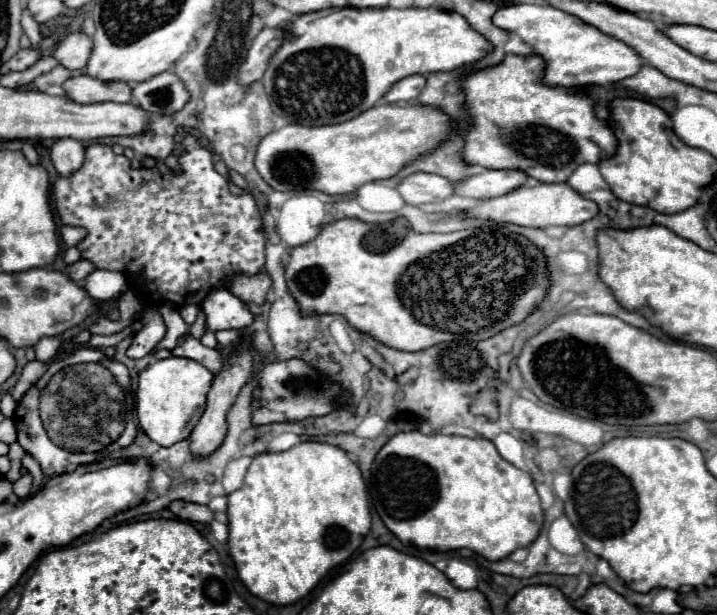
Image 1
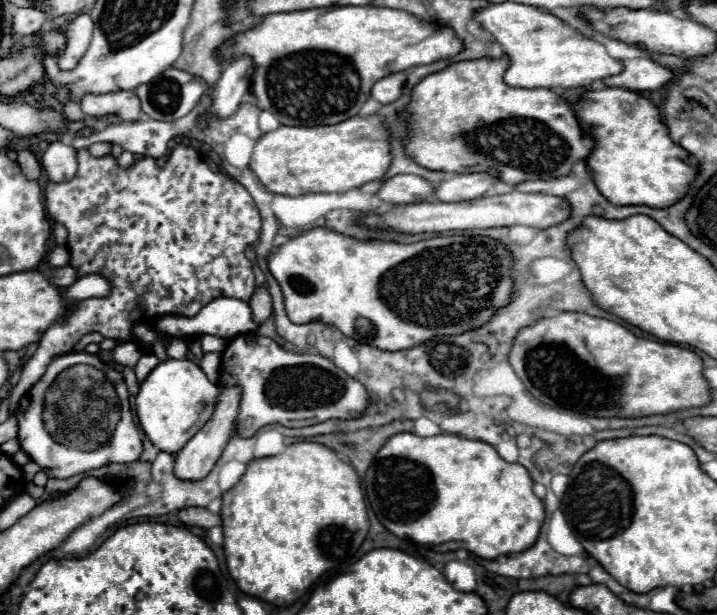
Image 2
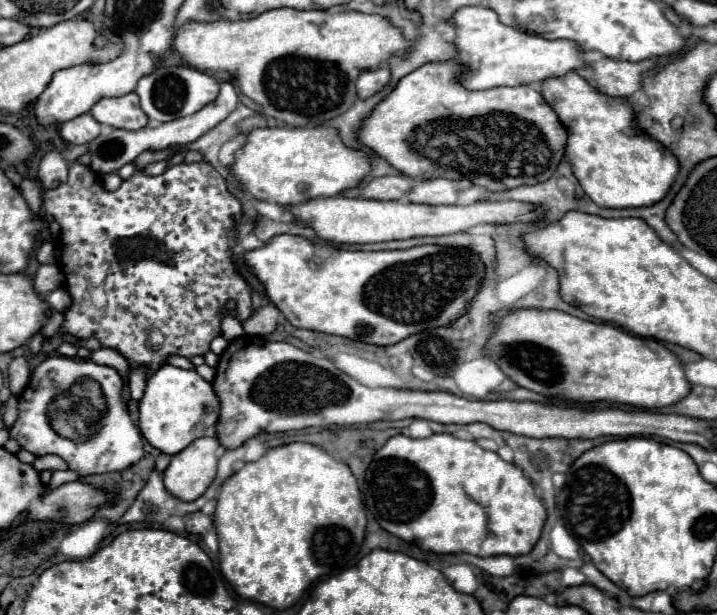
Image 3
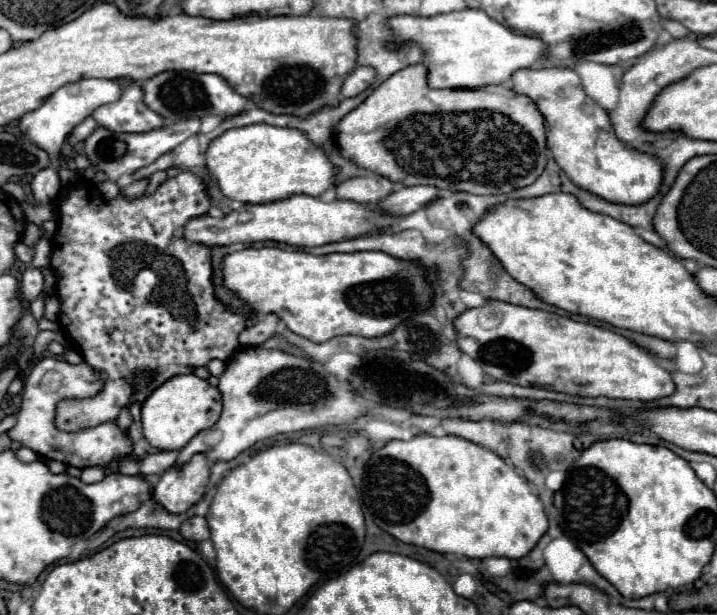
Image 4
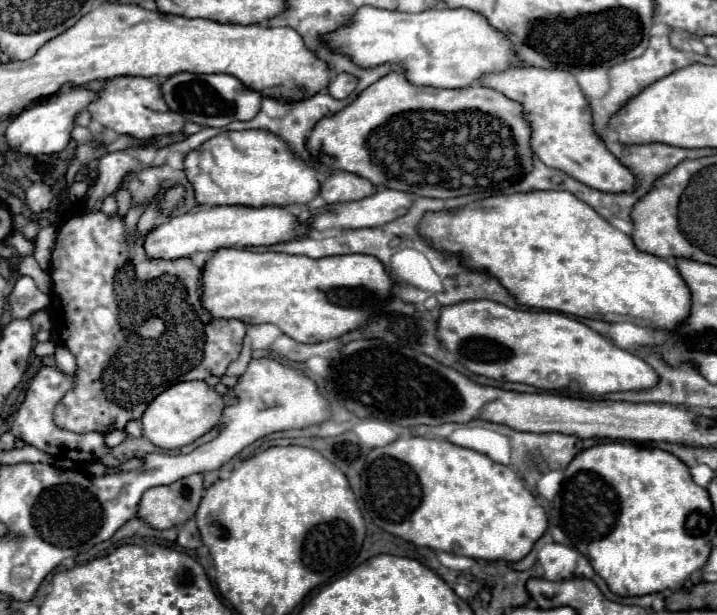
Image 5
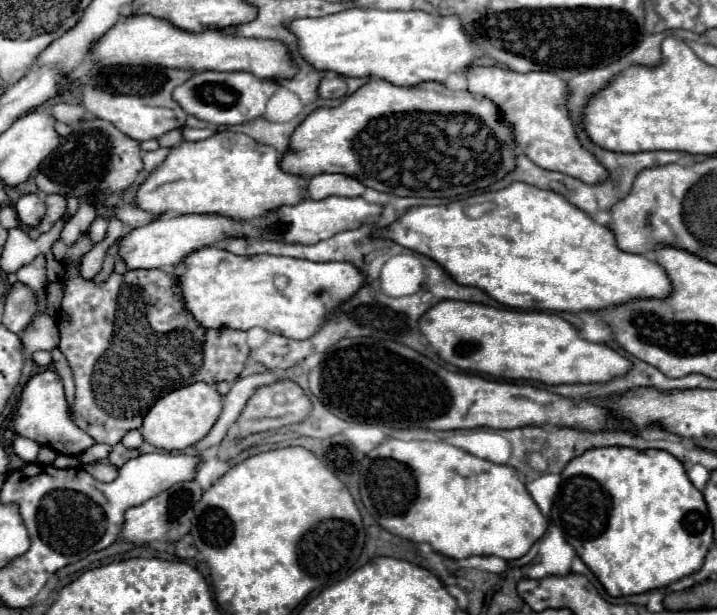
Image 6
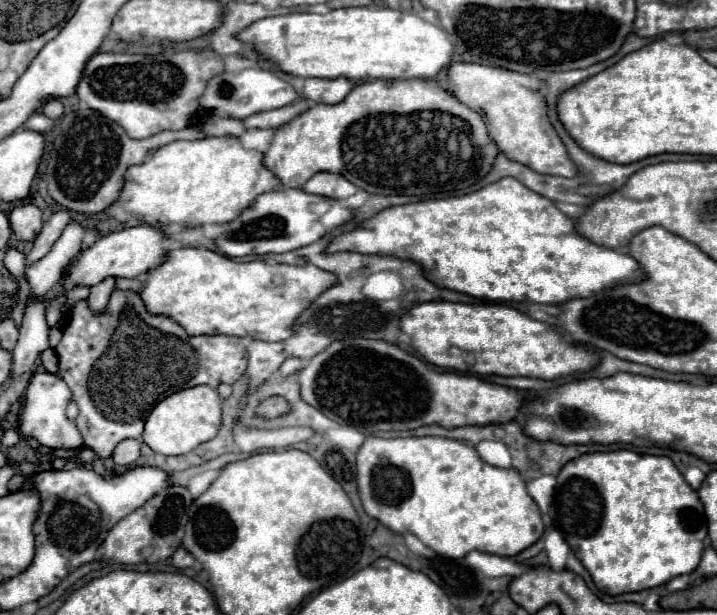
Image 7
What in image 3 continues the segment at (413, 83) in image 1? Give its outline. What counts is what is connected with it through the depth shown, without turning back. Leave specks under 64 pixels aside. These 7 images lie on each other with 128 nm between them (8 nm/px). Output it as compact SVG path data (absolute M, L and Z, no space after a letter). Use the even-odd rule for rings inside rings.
M376 68L376 70L366 70L358 76L356 80L356 92L358 98L370 98L374 96L378 90L384 88L384 84L390 80L390 72L388 68Z

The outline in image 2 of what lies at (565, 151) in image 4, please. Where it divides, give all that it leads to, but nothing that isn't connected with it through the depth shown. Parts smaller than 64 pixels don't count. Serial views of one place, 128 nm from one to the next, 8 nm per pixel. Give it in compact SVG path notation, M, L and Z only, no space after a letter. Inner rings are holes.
M624 88L588 90L586 102L580 102L576 116L584 136L594 140L586 166L592 172L596 188L610 204L666 208L686 194L696 168L684 162L688 160L688 152L672 142L668 128L660 120L660 110L648 98Z

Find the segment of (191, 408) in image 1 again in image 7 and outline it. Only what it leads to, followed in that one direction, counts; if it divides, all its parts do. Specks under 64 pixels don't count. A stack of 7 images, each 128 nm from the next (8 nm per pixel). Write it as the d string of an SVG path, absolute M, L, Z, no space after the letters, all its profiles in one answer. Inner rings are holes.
M196 386L164 398L148 416L142 440L158 454L188 454L206 440L212 440L222 424L222 400L214 388Z

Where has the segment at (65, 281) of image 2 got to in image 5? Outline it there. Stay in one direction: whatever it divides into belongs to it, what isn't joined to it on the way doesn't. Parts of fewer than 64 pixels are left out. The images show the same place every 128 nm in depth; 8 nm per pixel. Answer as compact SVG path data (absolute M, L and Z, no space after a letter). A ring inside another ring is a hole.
M20 276L14 284L12 294L8 296L8 304L10 304L12 318L24 320L24 318L30 318L34 312L50 306L50 296L40 292L32 278Z

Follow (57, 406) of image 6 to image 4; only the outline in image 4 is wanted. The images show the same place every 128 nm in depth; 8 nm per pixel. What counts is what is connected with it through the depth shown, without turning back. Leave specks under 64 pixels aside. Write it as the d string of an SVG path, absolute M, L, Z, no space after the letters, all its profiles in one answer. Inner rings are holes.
M42 358L30 372L24 392L22 392L22 406L18 412L18 422L12 430L8 430L8 436L28 448L32 448L36 454L48 458L48 460L58 460L66 462L70 466L86 468L86 466L106 466L114 460L114 456L126 456L132 450L132 444L128 436L112 424L100 424L94 428L89 428L70 434L58 430L54 426L54 410L56 404L62 398L84 398L84 396L94 396L100 392L100 384L104 384L104 376L100 372L88 368L88 364L80 362L76 366L64 362L64 360L54 360L54 358Z

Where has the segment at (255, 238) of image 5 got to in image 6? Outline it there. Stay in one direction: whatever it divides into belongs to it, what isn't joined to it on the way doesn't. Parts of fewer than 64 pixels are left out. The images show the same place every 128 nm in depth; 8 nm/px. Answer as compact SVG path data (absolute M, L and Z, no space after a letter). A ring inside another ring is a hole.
M186 214L186 216L164 216L158 222L150 222L146 226L134 228L118 240L118 256L124 260L126 270L152 270L176 266L180 260L204 246L214 244L224 238L224 234L240 228L240 222L226 216L210 216L210 214Z

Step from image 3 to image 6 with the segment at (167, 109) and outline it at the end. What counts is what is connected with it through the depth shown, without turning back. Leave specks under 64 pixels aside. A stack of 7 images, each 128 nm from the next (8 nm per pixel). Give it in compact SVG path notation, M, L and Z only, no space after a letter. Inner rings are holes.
M200 72L174 92L174 100L192 116L214 126L234 126L264 116L266 102L276 92L278 82L256 78L250 72Z

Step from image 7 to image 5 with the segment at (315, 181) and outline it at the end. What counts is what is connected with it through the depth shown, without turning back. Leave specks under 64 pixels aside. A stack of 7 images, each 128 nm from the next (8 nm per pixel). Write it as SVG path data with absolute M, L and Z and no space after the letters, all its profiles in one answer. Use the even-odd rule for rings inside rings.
M334 172L326 176L320 184L320 196L324 198L326 204L336 204L344 200L362 200L364 196L374 194L376 188L350 172Z

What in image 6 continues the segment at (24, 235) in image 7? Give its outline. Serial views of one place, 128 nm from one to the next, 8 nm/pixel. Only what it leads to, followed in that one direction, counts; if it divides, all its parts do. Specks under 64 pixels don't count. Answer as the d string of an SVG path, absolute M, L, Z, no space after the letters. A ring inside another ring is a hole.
M26 194L22 196L16 204L14 204L14 210L18 214L18 220L20 220L20 226L24 228L36 228L40 224L40 220L44 218L44 202L36 196L36 194Z

